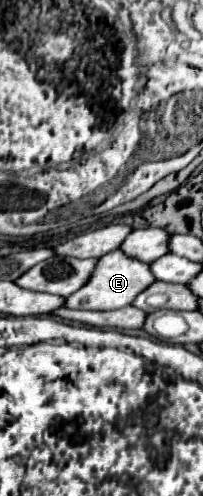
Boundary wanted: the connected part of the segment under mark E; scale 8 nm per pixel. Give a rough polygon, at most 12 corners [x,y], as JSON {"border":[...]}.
{"border":[[114,250],[98,258],[66,308],[116,310],[154,282],[148,264]]}

